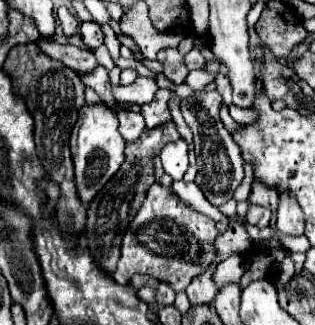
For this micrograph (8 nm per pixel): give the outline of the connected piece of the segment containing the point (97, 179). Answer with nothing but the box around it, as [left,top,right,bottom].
[71,103,125,205]

